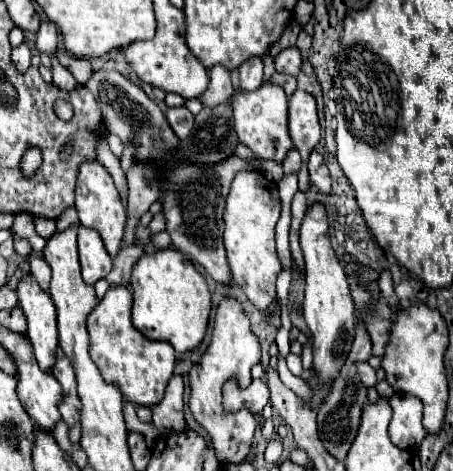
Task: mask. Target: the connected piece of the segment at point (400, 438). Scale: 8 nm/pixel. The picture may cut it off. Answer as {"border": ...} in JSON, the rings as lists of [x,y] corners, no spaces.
{"border":[[[394,394],[390,398],[392,420],[390,420],[390,438],[398,448],[416,450],[426,436],[422,426],[422,402],[408,394]]]}

